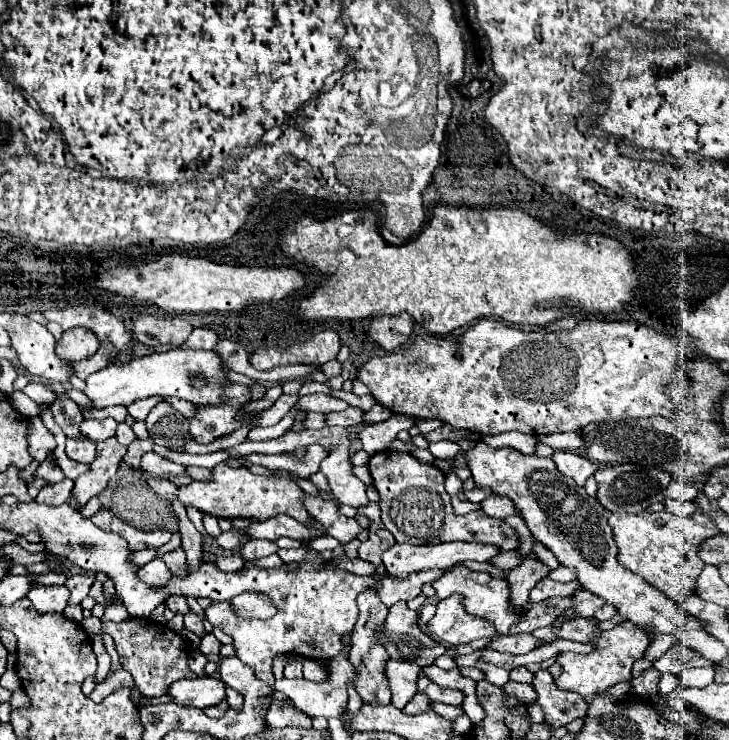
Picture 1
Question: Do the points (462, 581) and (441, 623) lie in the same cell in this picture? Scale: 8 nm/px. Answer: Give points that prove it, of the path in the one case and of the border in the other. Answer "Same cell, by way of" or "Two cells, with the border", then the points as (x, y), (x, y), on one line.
Two cells, with the border (436, 602), (450, 598), (453, 595), (460, 595), (466, 612), (473, 617), (488, 620), (490, 624), (494, 625), (497, 633)

